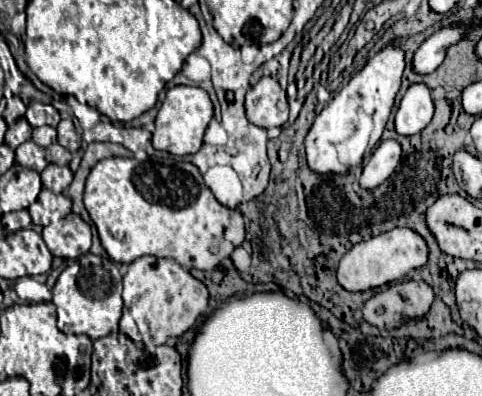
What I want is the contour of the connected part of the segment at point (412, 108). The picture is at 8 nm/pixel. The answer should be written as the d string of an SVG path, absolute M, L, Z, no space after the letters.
M422 83L412 85L404 93L400 107L396 111L396 119L394 119L396 133L404 137L420 133L430 123L432 113L434 113L434 103L430 97L430 89Z

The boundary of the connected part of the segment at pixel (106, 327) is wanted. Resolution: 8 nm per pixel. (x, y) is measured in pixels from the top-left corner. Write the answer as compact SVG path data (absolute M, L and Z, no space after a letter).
M86 253L60 273L52 293L62 333L82 333L90 339L100 339L112 331L118 331L118 321L122 317L122 275L116 263L112 271L102 257Z

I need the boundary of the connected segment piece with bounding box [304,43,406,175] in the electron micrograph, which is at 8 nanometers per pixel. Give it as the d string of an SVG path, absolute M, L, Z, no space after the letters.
M390 43L380 53L376 53L366 63L366 67L358 75L354 75L348 85L320 111L310 133L304 139L306 159L312 171L320 175L342 175L362 163L370 143L382 137L382 131L394 105L394 97L400 89L404 67L406 63L400 43Z

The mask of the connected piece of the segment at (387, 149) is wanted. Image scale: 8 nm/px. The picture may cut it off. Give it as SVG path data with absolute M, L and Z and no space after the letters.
M392 139L382 141L362 171L360 187L374 189L380 183L384 183L394 173L396 165L400 163L400 155L402 155L402 149L398 141L392 141Z

